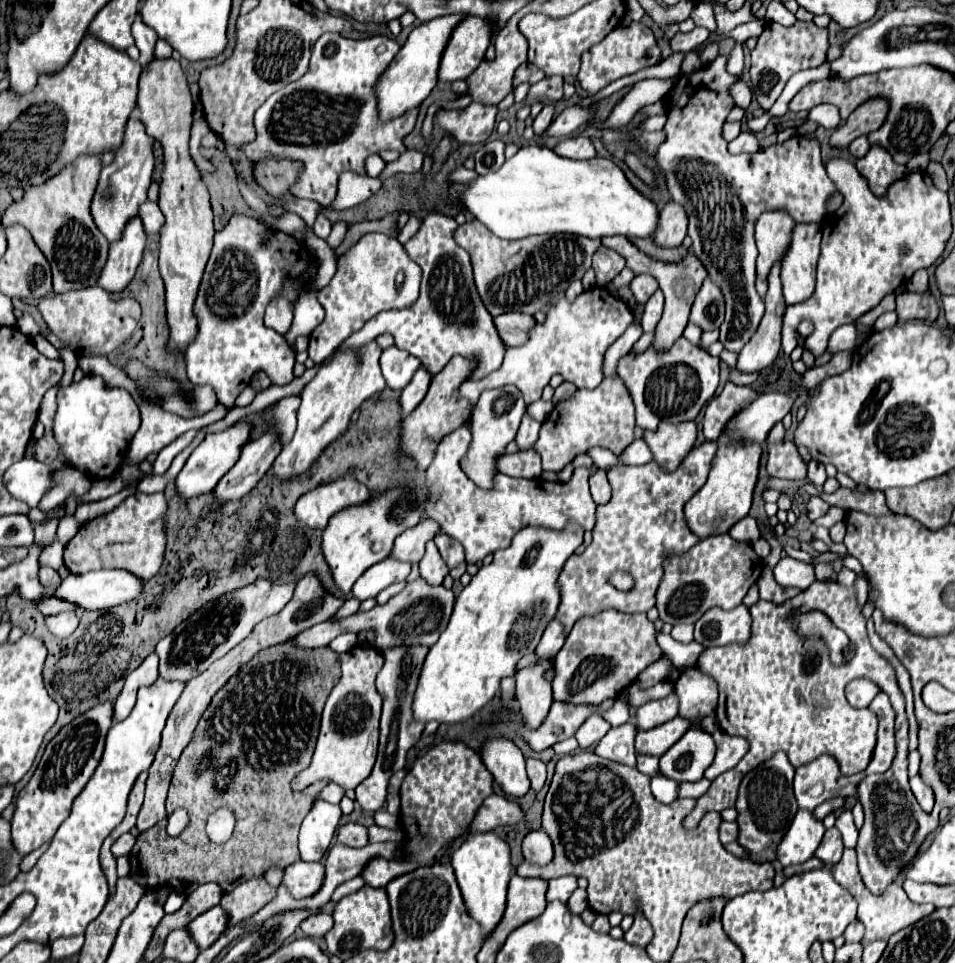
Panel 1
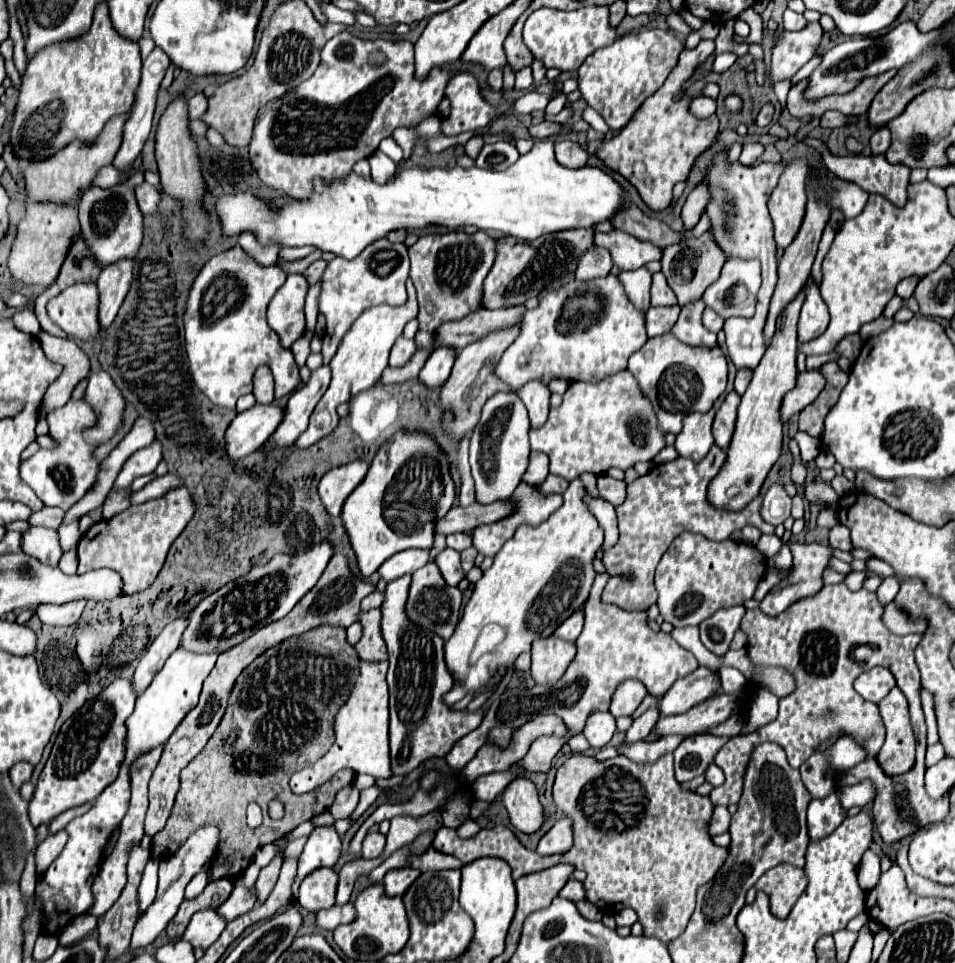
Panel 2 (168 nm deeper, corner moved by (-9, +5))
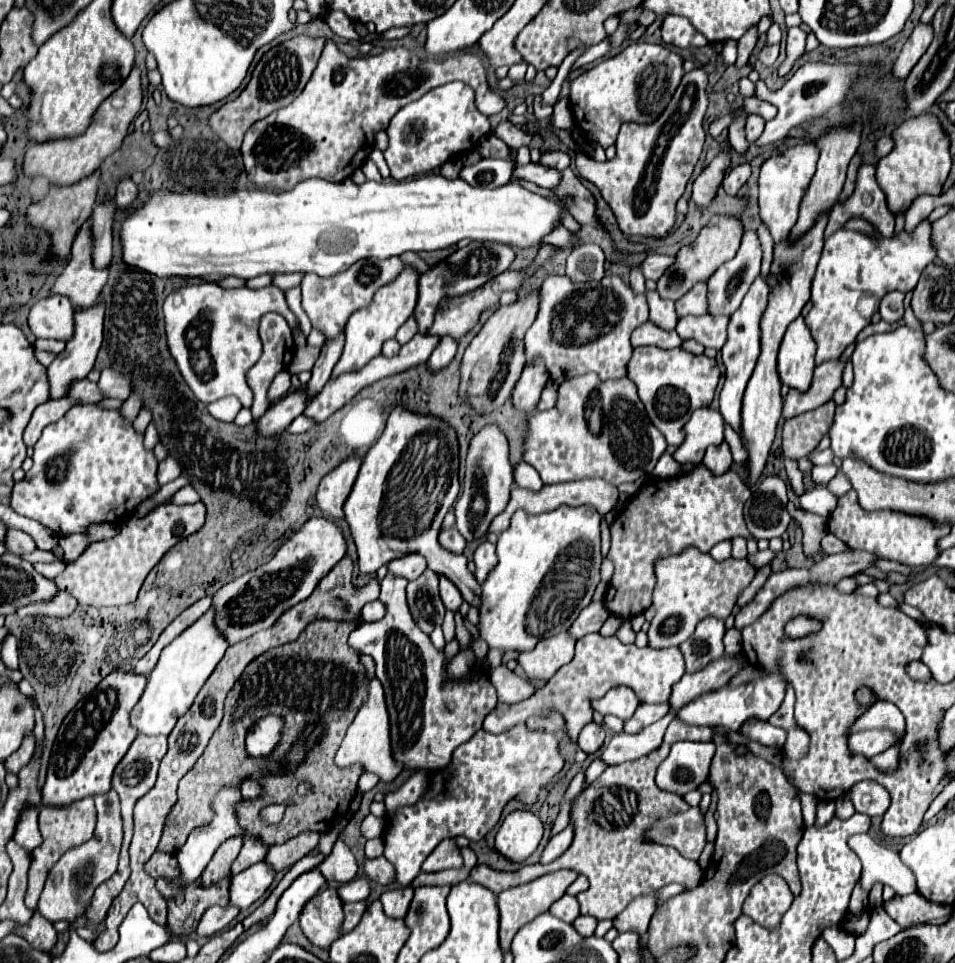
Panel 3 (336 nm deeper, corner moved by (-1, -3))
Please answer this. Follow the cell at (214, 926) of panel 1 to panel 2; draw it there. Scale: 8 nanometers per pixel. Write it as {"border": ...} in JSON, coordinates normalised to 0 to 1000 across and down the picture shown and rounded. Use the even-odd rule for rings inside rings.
{"border":[[[248,918],[248,920],[244,922],[242,930],[227,943],[227,947],[229,947],[238,957],[242,957],[242,955],[246,955],[248,951],[261,947],[261,945],[267,941],[267,937],[269,937],[269,928],[267,928],[265,920],[263,920],[263,922],[257,922],[257,920]]]}

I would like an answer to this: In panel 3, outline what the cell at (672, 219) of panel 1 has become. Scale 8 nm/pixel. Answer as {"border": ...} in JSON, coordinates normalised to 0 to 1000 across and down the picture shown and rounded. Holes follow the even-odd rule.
{"border":[[[759,156],[740,174],[736,174],[736,179],[726,187],[724,210],[728,210],[730,216],[738,218],[745,212],[745,208],[749,206],[749,201],[755,193],[761,172],[763,172],[763,158]]]}

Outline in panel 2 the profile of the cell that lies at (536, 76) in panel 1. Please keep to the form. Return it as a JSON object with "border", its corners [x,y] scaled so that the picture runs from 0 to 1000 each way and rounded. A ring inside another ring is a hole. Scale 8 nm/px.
{"border":[[[546,71],[541,73],[541,83],[539,83],[539,91],[541,93],[552,93],[558,87],[558,79],[556,79],[556,71]]]}

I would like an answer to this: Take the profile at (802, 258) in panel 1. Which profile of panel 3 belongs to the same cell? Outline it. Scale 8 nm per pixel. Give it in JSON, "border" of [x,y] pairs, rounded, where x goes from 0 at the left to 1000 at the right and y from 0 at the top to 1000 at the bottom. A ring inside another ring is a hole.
{"border":[[[837,328],[826,336],[816,363],[814,384],[820,399],[835,405],[847,403],[853,382],[853,361],[855,357],[847,345],[847,339],[843,336],[843,330]]]}

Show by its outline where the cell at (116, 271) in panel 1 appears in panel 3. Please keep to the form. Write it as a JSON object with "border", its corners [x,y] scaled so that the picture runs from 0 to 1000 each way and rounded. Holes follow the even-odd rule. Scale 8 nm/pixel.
{"border":[[[102,314],[93,320],[85,320],[81,326],[79,326],[79,349],[74,351],[74,355],[70,355],[70,361],[66,366],[60,368],[60,372],[55,374],[53,382],[51,382],[51,405],[53,405],[53,413],[60,413],[55,409],[70,409],[72,401],[83,395],[83,393],[89,393],[95,382],[97,382],[97,376],[102,372],[102,366],[104,366],[104,359],[106,359],[106,353],[108,353],[108,328],[110,328],[110,314]]]}

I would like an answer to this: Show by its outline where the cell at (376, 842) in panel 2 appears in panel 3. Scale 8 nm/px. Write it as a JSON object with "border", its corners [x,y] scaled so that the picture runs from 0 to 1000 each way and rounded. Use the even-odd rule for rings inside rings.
{"border":[[[397,889],[397,891],[382,891],[380,906],[382,906],[382,910],[386,914],[391,914],[395,918],[409,918],[412,910],[414,910],[412,899],[401,889]]]}

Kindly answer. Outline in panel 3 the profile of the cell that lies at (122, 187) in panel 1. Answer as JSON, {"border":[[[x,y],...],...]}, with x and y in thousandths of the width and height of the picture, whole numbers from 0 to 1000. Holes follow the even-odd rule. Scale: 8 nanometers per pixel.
{"border":[[[89,231],[79,245],[74,268],[62,285],[53,305],[72,307],[79,322],[95,318],[104,309],[114,282],[114,276],[102,278],[97,274],[97,241],[95,233]]]}

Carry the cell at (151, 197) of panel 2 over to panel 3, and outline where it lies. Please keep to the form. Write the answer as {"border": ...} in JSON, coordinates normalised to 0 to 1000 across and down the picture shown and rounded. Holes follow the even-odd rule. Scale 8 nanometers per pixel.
{"border":[[[137,185],[127,187],[125,193],[123,193],[123,201],[120,201],[123,216],[133,218],[141,208],[143,208],[143,191],[139,191]]]}

